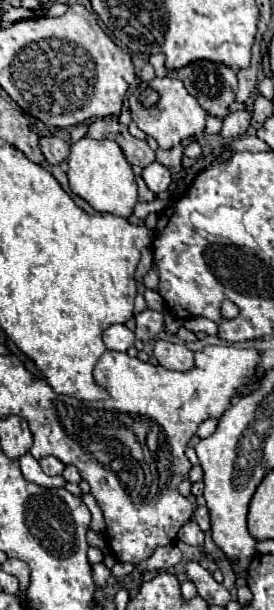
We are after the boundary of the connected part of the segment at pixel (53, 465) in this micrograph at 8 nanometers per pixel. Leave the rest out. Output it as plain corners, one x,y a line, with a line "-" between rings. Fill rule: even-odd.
47,456
47,458
41,458
41,460
39,460
39,464
41,464
43,472
45,472
45,474
49,474
49,476
57,476
57,474
63,474
63,468
65,468
65,464
63,464
59,458
55,458
55,456

